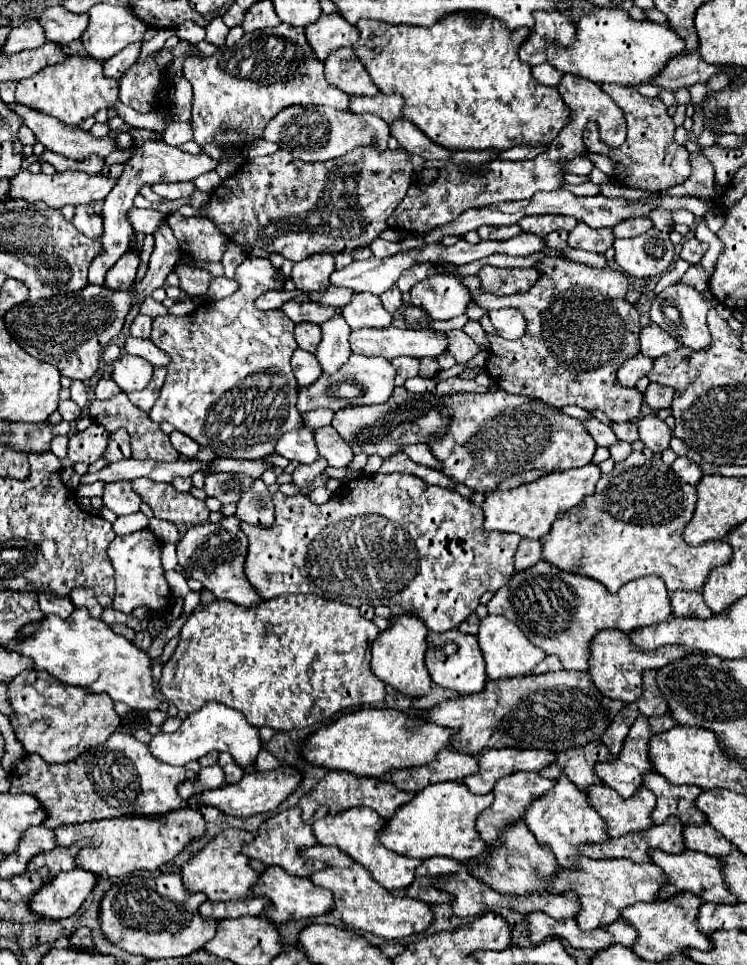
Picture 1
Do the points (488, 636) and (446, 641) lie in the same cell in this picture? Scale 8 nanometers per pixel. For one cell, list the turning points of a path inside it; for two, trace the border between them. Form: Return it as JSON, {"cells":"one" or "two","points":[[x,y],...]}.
{"cells":"two","points":[[477,635],[477,640],[479,641],[479,646],[483,651],[483,658],[486,662],[486,673],[488,680]]}

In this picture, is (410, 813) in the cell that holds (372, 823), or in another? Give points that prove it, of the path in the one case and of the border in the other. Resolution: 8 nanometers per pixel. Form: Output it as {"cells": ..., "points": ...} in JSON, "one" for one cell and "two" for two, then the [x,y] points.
{"cells":"two","points":[[387,820],[387,827],[379,836],[381,844],[403,856],[420,858],[424,861]]}

